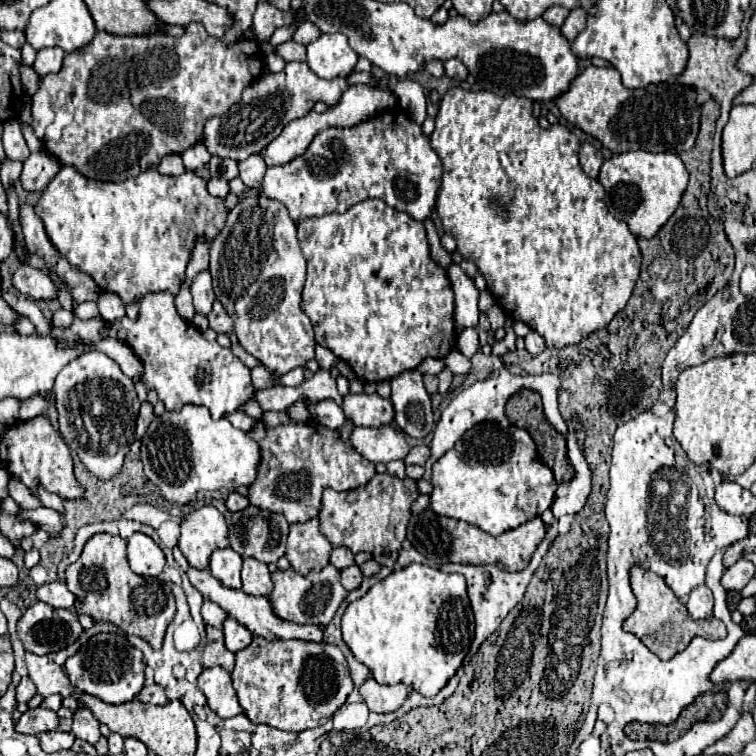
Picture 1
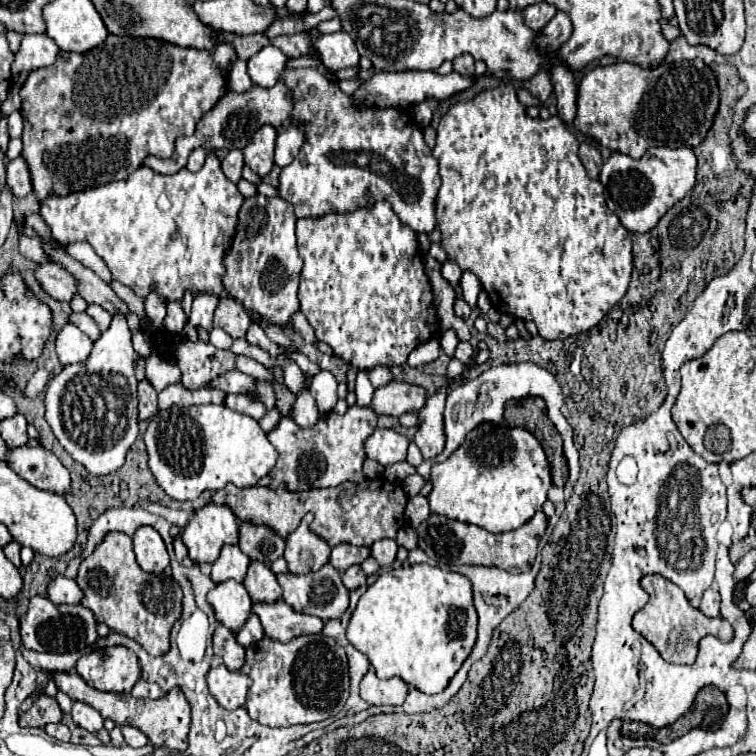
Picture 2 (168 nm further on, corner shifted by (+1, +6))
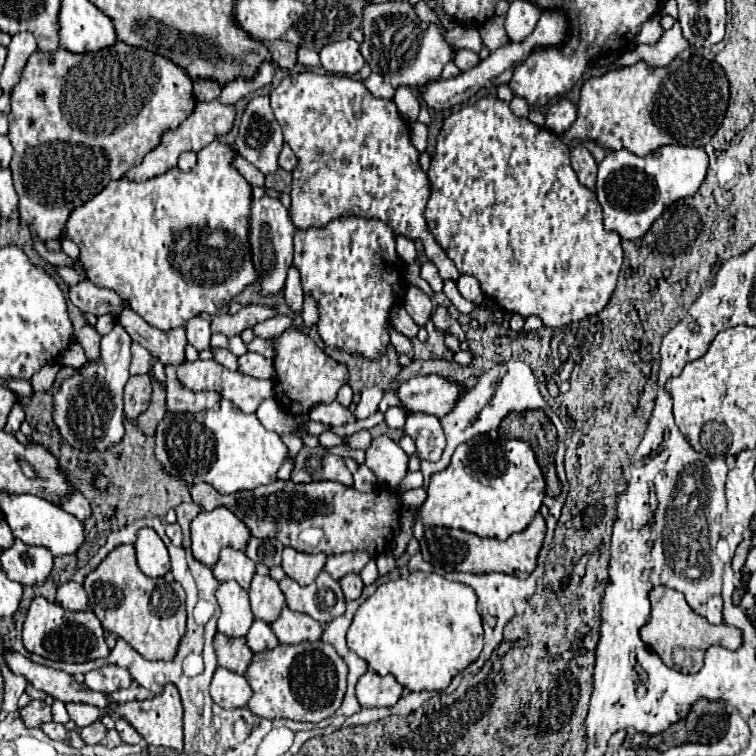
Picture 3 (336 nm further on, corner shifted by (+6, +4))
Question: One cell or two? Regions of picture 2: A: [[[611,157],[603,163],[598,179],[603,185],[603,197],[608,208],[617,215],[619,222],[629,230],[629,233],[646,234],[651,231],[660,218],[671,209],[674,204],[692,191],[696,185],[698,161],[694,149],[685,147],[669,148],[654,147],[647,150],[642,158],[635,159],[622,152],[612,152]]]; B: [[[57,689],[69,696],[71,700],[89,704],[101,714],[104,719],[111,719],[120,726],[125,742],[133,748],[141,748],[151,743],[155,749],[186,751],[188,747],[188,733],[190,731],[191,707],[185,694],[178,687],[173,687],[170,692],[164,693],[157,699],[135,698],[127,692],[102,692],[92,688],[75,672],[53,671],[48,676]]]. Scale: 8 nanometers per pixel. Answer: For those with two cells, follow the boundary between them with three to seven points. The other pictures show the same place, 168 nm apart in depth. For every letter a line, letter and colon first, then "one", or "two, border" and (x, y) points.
A: one
B: two, border (120, 727), (125, 724), (134, 725), (149, 742)

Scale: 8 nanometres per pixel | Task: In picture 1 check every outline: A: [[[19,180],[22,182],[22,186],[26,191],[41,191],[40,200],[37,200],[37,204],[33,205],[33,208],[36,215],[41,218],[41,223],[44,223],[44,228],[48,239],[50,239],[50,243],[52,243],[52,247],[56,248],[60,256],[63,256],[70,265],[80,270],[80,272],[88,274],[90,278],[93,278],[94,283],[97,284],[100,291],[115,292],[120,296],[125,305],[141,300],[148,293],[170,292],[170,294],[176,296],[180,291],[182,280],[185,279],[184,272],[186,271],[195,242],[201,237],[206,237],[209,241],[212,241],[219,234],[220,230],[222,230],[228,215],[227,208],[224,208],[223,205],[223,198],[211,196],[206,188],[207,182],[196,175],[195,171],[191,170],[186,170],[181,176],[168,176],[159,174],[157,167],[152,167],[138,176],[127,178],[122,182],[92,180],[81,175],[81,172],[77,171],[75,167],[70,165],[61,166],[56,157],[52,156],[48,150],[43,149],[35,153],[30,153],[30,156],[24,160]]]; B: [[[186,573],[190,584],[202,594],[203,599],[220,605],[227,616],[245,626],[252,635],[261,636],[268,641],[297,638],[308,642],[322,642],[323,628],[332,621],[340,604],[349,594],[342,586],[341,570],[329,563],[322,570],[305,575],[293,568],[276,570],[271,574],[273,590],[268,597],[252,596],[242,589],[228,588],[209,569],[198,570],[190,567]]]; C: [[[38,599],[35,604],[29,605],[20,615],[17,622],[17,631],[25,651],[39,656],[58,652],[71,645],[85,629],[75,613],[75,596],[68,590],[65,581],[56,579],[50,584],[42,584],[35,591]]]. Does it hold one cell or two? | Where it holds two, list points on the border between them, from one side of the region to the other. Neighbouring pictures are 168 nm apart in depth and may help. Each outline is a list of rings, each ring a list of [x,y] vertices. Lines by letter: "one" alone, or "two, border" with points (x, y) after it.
A: two, border (62, 166), (50, 179), (42, 191)
B: two, border (268, 597), (271, 609), (282, 619), (300, 624), (312, 623), (322, 629)
C: two, border (38, 601), (44, 601), (52, 607), (74, 611)

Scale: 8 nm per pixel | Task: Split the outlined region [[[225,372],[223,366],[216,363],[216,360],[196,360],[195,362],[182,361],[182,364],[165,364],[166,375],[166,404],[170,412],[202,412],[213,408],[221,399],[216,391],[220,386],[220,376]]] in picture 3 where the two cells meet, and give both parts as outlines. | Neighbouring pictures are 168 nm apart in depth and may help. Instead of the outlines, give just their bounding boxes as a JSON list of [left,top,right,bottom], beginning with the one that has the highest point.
[[177,360,225,392],[165,364,221,412]]

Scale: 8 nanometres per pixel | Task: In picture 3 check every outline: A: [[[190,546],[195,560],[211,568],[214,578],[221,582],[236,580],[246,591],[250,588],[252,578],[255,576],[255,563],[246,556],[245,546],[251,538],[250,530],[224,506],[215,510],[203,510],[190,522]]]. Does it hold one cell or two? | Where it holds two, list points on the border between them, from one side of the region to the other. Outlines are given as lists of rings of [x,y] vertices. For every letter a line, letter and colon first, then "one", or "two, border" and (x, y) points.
A: two, border (244, 551), (225, 546), (219, 552), (218, 559), (211, 568)

